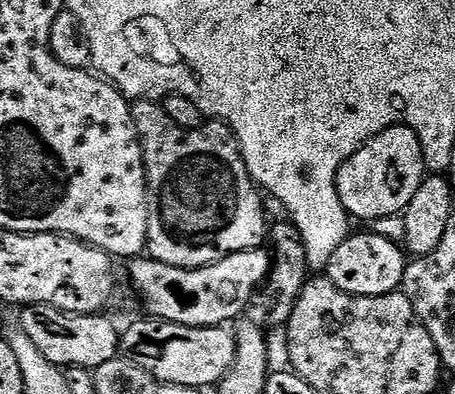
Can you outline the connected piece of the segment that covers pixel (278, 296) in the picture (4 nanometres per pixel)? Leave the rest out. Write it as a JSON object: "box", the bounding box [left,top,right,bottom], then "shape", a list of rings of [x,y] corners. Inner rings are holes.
{"box":[246,221,309,329],"shape":[[[289,221],[272,222],[269,227],[269,250],[273,256],[271,272],[263,286],[256,291],[251,302],[247,304],[246,318],[253,324],[264,329],[270,327],[286,328],[289,317],[297,305],[301,289],[309,278],[307,254],[301,233]]]}

